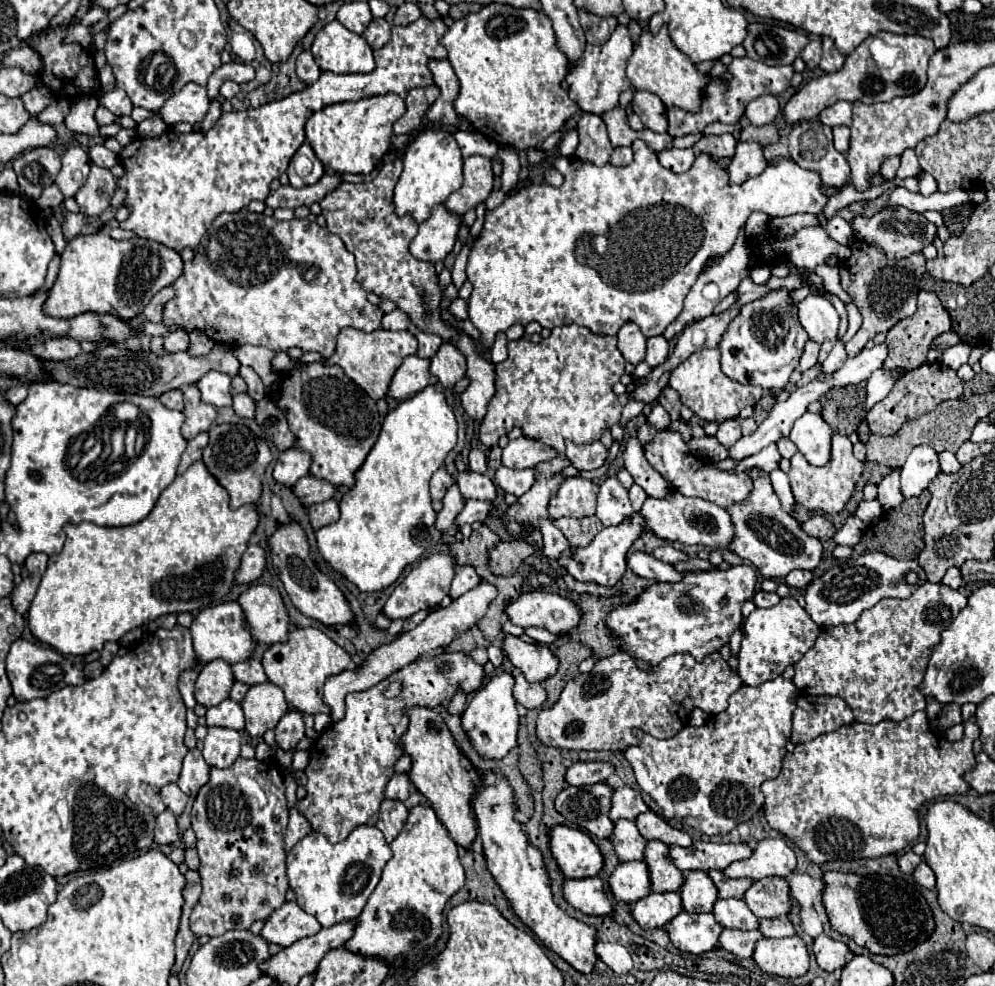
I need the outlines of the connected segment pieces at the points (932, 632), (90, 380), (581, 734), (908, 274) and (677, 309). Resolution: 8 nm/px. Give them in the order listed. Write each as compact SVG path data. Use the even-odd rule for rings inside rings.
M925 582L913 592L913 596L905 600L885 598L873 608L865 610L853 624L821 628L813 648L795 664L793 684L799 688L801 694L843 698L851 706L855 722L863 724L879 724L881 720L901 722L913 712L925 710L925 696L919 692L919 684L923 682L927 662L931 658L933 648L941 642L941 632L953 622L953 618L957 618L957 614L965 606L967 596L963 592L933 582Z
M103 346L91 354L81 352L75 360L43 362L43 366L51 372L53 380L65 382L71 386L97 388L97 390L101 390L103 386L105 390L113 390L113 392L161 396L167 390L183 388L183 386L199 382L209 370L219 370L229 376L235 376L241 364L231 352L221 350L219 346L215 346L207 356L191 356L189 352L163 352L163 356L157 356L151 350L133 352L119 346Z
M619 650L609 658L601 658L591 672L579 674L565 684L559 700L551 708L539 712L537 736L545 746L555 746L565 750L623 752L641 742L635 730L643 730L647 734L653 734L655 738L673 738L679 730L683 730L689 724L691 712L695 708L701 708L707 714L719 714L721 710L727 708L729 696L737 692L741 686L743 686L741 678L719 652L705 656L701 662L697 662L691 654L673 654L667 656L663 662L659 662L657 666L649 670L641 670L629 652Z
M853 240L851 256L847 260L843 260L841 266L849 270L849 276L841 278L841 286L843 286L843 290L849 292L849 296L853 298L855 306L859 308L859 312L863 316L863 326L845 344L847 354L855 356L863 350L863 346L875 334L887 332L899 320L915 314L915 310L917 310L915 300L917 300L917 292L919 292L919 280L925 274L925 256L923 256L923 252L915 252L907 258L891 260L891 258L885 256L885 252L879 246L867 244L863 240Z
M635 140L633 142L633 162L617 168L611 164L605 164L603 168L591 164L591 162L583 162L577 156L555 156L551 160L551 168L557 168L565 182L555 188L549 186L547 182L541 184L533 184L529 188L521 188L515 194L507 194L503 204L497 206L495 210L489 210L485 214L485 224L483 224L483 232L477 238L475 246L471 248L469 254L469 262L467 262L467 280L473 284L473 292L471 292L471 300L467 302L469 306L469 320L475 324L475 328L481 332L483 338L483 346L491 348L497 332L505 332L509 326L513 324L521 324L527 326L529 322L539 322L541 326L553 330L555 326L567 326L567 324L579 324L587 330L591 330L593 334L601 334L601 336L615 336L617 330L625 324L625 322L637 322L637 326L641 328L641 332L651 338L651 336L661 336L663 330L677 320L677 316L683 312L683 302L685 296L689 294L691 286L695 284L695 280L699 278L699 274L703 272L705 264L711 258L719 258L723 254L727 254L739 234L739 230L745 226L747 218L751 212L765 212L773 218L781 218L781 216L793 216L793 214L819 214L823 210L823 206L827 204L827 196L821 194L819 186L821 180L817 178L817 174L803 170L801 166L797 166L791 160L781 160L777 166L767 166L759 176L755 178L747 178L743 184L733 184L729 182L729 172L725 166L721 166L719 162L715 162L707 152L699 154L695 164L691 166L691 170L683 172L683 174L675 174L667 168L663 168L657 160L657 152L653 152L643 140Z

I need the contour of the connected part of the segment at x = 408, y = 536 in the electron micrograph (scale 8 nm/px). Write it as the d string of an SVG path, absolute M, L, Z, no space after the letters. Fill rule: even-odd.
M427 386L387 414L375 446L355 474L355 486L339 502L341 518L317 530L323 558L361 592L391 586L405 566L439 544L439 530L433 528L437 514L431 508L429 480L455 444L455 414L445 394L435 386Z

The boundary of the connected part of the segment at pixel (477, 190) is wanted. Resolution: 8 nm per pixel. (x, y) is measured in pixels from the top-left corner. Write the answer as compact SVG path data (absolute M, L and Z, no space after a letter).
M469 156L463 162L463 186L455 190L445 206L455 214L465 214L483 202L493 190L493 168L491 158L485 156Z

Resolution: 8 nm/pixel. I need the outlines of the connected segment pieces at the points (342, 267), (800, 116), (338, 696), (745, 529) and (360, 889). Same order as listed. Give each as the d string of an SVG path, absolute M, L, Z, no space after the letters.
M239 210L221 214L201 238L195 258L185 262L183 274L173 282L175 298L163 310L165 326L181 326L187 332L205 332L217 344L229 346L265 346L273 352L301 348L329 358L335 352L335 340L341 328L353 326L361 332L373 332L381 326L383 312L367 300L367 292L357 282L355 258L341 238L307 218L279 222L265 214Z
M881 32L881 40L885 40L891 46L899 46L903 50L903 56L897 60L893 68L879 68L869 52L871 38L867 38L855 52L851 52L845 58L845 64L841 70L823 74L811 82L807 82L801 90L793 94L793 98L785 106L785 120L787 124L795 124L801 120L811 120L819 116L821 110L833 106L839 100L855 102L861 100L863 104L875 104L875 102L889 102L891 98L897 96L909 96L917 94L923 90L927 84L927 68L929 68L929 58L935 54L935 44L929 38L923 36L905 36L905 34L891 34L891 32Z
M481 582L479 586L475 586L473 590L469 590L467 594L455 598L449 606L445 608L439 608L435 612L431 612L417 628L401 634L399 638L395 638L391 644L387 646L381 646L377 650L373 650L373 654L367 656L367 660L361 664L361 670L357 672L349 672L345 670L345 674L337 674L333 678L329 678L325 682L325 688L323 688L323 700L325 704L333 710L331 712L331 718L335 722L339 722L343 716L345 716L345 696L349 692L359 692L359 690L367 690L371 686L375 686L377 682L385 680L387 676L391 676L393 672L401 670L403 666L415 662L419 656L425 656L429 654L431 650L435 648L445 648L451 644L453 638L457 638L459 634L467 632L469 628L473 628L477 624L477 620L481 620L489 608L489 604L495 600L497 596L497 588L491 584L491 582Z
M749 468L751 478L751 494L741 502L727 506L725 510L731 516L731 524L735 528L735 536L729 544L729 550L739 558L749 560L765 578L785 578L791 570L813 570L821 560L821 542L799 526L799 522L787 514L771 486L769 474L761 468Z
M357 826L343 842L337 842L337 844L331 844L321 832L311 832L309 836L299 840L287 852L287 878L289 878L289 886L297 894L297 904L307 914L315 916L323 928L329 928L337 922L353 920L363 912L367 898L371 896L371 892L379 884L381 872L389 860L391 860L391 848L385 842L381 830L375 826Z

